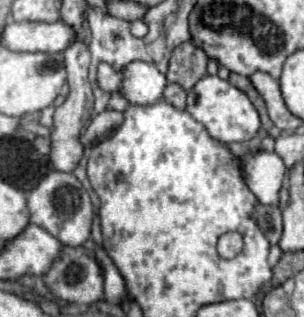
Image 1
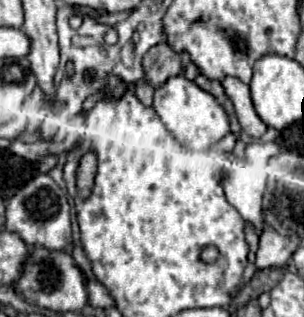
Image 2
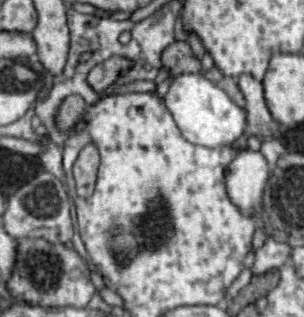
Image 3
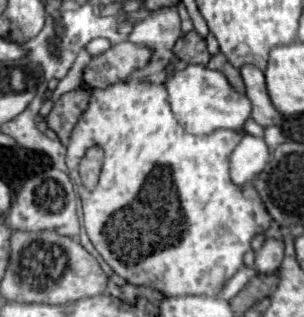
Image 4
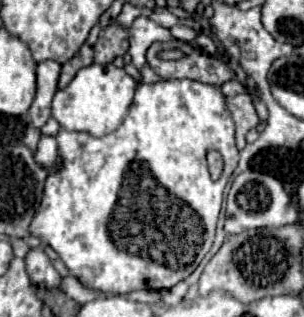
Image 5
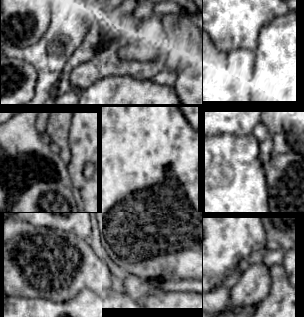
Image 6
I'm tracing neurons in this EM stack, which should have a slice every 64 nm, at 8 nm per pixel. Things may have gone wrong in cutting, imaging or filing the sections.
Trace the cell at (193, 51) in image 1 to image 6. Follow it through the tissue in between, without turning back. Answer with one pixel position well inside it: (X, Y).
(183, 35)

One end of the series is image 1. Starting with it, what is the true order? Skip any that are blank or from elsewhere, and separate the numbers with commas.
1, 2, 3, 4, 5, 6

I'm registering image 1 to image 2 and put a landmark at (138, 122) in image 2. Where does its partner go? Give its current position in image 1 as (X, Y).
(170, 116)

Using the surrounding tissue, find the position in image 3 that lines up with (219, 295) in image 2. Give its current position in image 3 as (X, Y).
(221, 293)

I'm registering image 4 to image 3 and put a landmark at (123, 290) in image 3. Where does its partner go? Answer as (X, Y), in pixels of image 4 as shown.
(133, 280)

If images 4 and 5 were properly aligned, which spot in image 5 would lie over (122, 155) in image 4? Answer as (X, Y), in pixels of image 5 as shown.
(182, 152)

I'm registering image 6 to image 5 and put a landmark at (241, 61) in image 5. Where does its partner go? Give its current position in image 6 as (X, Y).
(68, 61)

